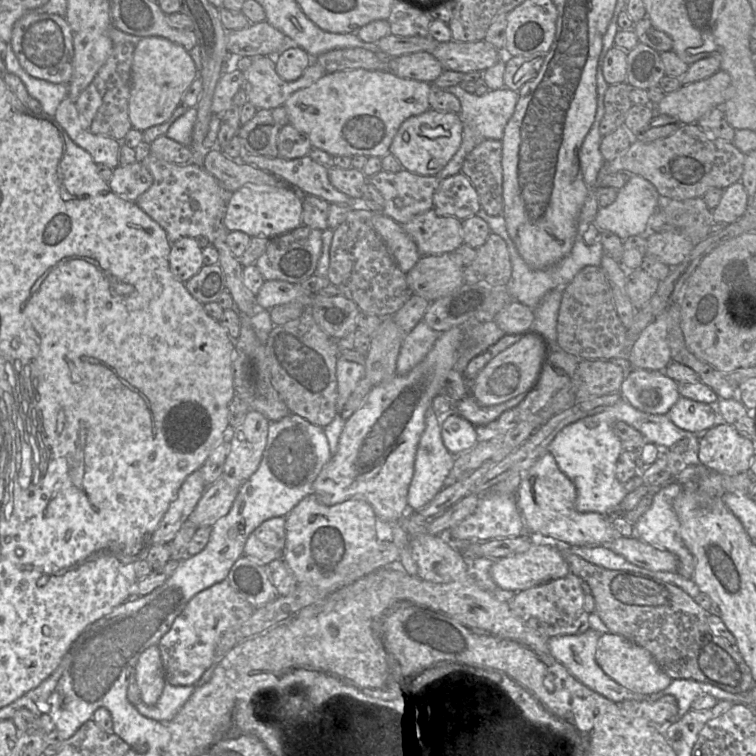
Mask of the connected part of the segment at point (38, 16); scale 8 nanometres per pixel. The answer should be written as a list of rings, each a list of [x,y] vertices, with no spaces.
[[[47,13],[25,14],[13,25],[11,45],[20,65],[29,75],[51,83],[70,83],[74,46],[72,32],[65,16]]]

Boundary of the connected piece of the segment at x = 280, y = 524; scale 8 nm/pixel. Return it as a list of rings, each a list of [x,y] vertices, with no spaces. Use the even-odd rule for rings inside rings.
[[[273,517],[261,523],[248,537],[243,555],[267,566],[283,557],[286,542],[286,517]]]

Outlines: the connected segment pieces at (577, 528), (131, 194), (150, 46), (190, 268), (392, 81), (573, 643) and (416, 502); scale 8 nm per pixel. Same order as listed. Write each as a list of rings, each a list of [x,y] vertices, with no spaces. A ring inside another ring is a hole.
[[[546,452],[522,474],[517,489],[517,507],[525,524],[525,533],[544,538],[542,544],[556,546],[558,542],[575,546],[599,546],[622,537],[613,527],[611,515],[578,512],[575,508],[576,497],[574,483],[559,469],[553,455]]]
[[[141,162],[117,166],[108,182],[115,194],[133,202],[147,191],[152,183],[151,173]]]
[[[142,37],[133,54],[129,96],[129,119],[132,127],[145,131],[167,121],[181,104],[184,92],[196,77],[195,63],[182,45],[163,37]]]
[[[183,237],[171,243],[169,267],[178,281],[185,283],[203,266],[202,249],[192,237]]]
[[[363,68],[326,73],[307,88],[294,92],[283,104],[289,124],[308,135],[313,148],[321,149],[331,156],[365,155],[382,158],[389,153],[390,145],[400,125],[409,117],[430,109],[429,82],[398,77],[389,70],[366,70]]]
[[[589,628],[580,635],[562,635],[548,640],[548,647],[552,656],[560,662],[579,682],[615,703],[626,700],[642,700],[650,695],[640,695],[621,686],[611,679],[598,665],[595,659],[596,646],[602,633]]]
[[[430,407],[425,416],[425,429],[419,440],[415,464],[414,475],[408,490],[409,511],[419,511],[426,506],[444,487],[454,464],[453,456],[445,447],[441,436],[442,417],[438,417]]]

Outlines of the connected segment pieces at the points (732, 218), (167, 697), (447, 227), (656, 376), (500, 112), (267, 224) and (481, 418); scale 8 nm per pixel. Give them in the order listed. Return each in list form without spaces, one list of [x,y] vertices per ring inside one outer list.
[[[738,181],[724,189],[719,204],[713,209],[713,220],[718,223],[733,223],[748,210],[749,196]]]
[[[166,683],[154,706],[147,706],[140,702],[135,707],[144,717],[167,723],[175,717],[194,691],[194,685],[173,686]]]
[[[434,208],[416,215],[402,227],[416,243],[421,256],[454,252],[464,243],[462,221],[440,215]]]
[[[629,369],[622,382],[620,395],[642,412],[661,415],[667,415],[681,397],[678,383],[664,371],[647,369]]]
[[[459,84],[449,86],[444,90],[454,94],[461,103],[459,116],[463,124],[463,132],[462,143],[457,152],[439,173],[433,175],[440,180],[460,173],[467,154],[482,141],[488,139],[502,140],[504,129],[515,111],[519,99],[518,91],[510,90],[506,87],[498,90],[489,90],[481,96],[465,91]]]
[[[246,184],[233,192],[227,203],[223,223],[228,232],[241,231],[252,237],[274,238],[302,225],[303,195],[290,186]]]
[[[526,391],[515,398],[494,406],[482,406],[472,395],[455,402],[454,411],[478,428],[484,428],[497,420],[506,410],[522,402],[530,392]]]

